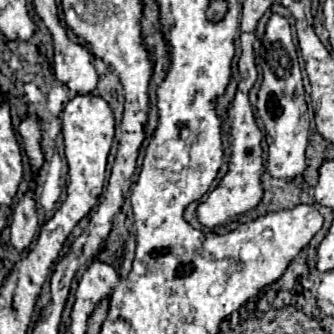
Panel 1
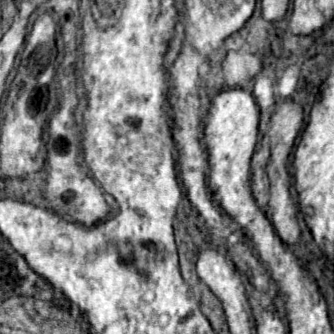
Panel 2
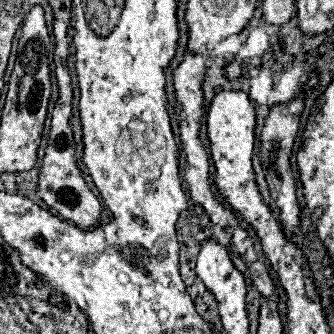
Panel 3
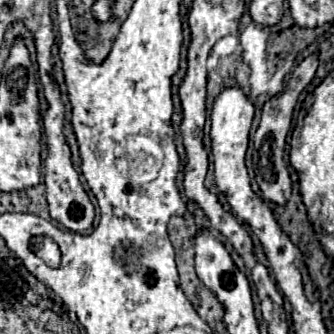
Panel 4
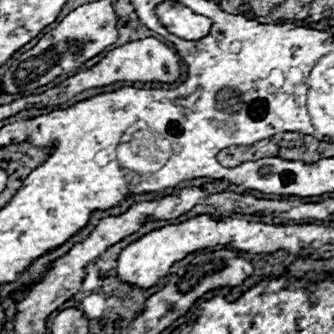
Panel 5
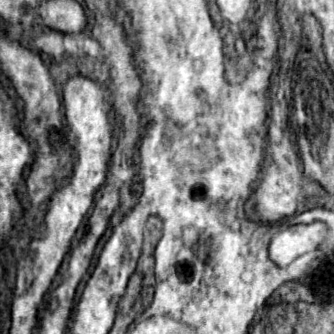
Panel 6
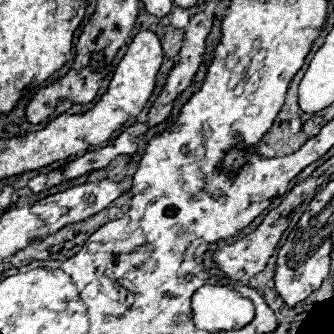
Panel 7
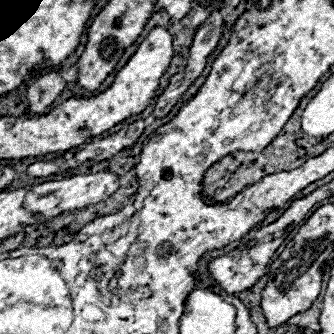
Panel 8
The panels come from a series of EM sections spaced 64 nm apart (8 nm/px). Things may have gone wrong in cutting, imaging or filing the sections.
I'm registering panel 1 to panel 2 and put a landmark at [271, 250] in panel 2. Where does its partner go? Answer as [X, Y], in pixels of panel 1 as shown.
[40, 254]

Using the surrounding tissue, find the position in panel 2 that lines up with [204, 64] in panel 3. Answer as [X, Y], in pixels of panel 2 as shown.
[208, 64]

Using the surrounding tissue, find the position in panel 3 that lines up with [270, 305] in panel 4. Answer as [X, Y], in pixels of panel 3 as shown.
[267, 296]

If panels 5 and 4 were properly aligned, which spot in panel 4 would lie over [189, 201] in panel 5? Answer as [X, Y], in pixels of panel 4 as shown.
[201, 177]

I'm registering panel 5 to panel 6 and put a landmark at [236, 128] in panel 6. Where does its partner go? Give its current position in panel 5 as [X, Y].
[105, 117]

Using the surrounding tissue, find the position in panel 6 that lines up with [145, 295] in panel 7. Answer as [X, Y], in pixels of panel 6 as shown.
[230, 276]

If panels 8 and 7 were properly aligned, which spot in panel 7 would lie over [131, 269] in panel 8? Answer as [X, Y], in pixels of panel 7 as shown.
[143, 272]

